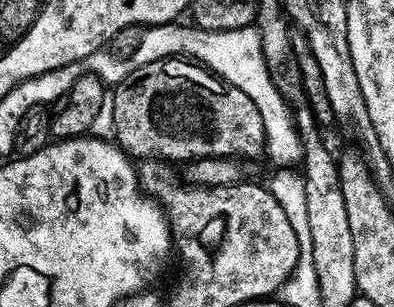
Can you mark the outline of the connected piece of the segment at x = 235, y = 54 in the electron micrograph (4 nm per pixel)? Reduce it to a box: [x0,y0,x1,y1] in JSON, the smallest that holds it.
[86,22,304,169]

